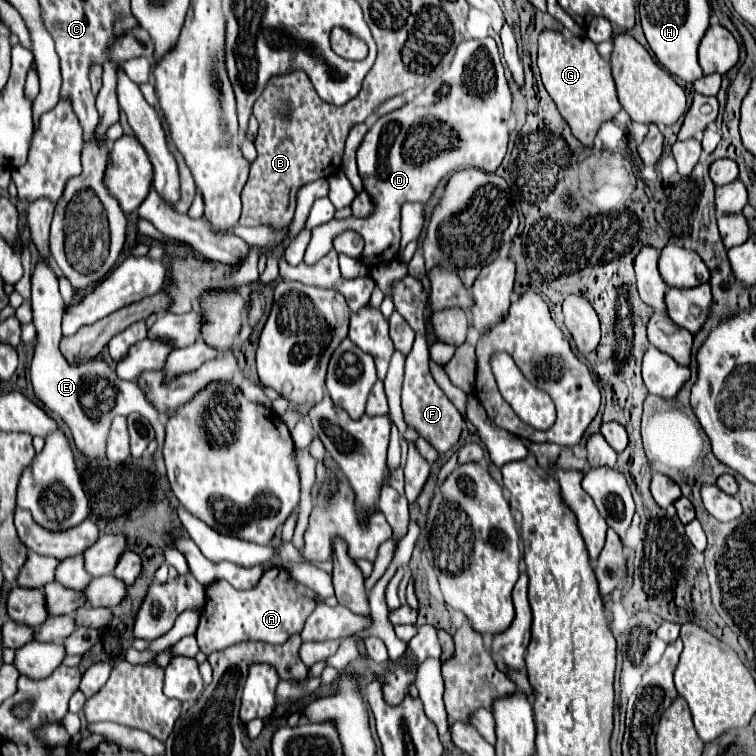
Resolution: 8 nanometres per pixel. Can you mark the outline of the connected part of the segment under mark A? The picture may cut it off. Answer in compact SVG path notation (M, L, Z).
M270 568L268 572L264 572L256 588L244 592L228 586L228 582L224 580L216 580L206 590L206 606L200 614L196 640L204 654L212 654L214 650L224 650L244 640L282 644L288 640L290 634L302 630L306 618L320 602L322 598L314 590L296 582L282 568Z

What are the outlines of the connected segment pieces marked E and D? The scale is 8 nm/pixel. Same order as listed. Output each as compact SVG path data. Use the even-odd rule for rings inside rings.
M40 260L32 274L32 324L36 328L36 346L34 346L34 358L30 364L30 378L34 386L34 394L44 406L58 414L70 428L72 438L76 446L84 452L88 462L100 462L104 458L106 450L106 436L110 430L110 424L116 416L128 416L132 412L142 412L150 422L156 433L158 448L154 453L154 459L158 460L162 454L165 437L165 426L160 422L158 410L144 398L144 392L136 382L120 380L106 362L90 360L86 364L70 366L66 358L62 356L58 344L62 338L60 320L64 314L64 300L58 290L58 276L50 268L48 262Z
M494 38L460 42L460 46L456 48L456 54L454 54L454 60L452 60L450 68L434 84L426 86L418 94L416 102L410 100L402 108L380 116L370 126L370 130L366 132L362 144L356 148L358 172L362 176L366 192L372 196L372 200L376 204L374 214L364 218L364 220L354 218L354 216L344 218L344 220L336 220L334 218L330 222L322 224L322 226L312 228L312 240L308 244L304 262L306 264L314 264L322 256L326 256L334 248L332 246L334 238L338 234L346 232L346 230L354 230L354 232L358 232L364 238L366 248L364 248L364 254L362 254L362 262L366 266L374 266L374 264L380 264L380 262L390 262L398 254L398 248L400 248L400 208L402 208L404 202L422 202L422 204L426 204L432 198L438 182L444 176L448 176L452 172L458 172L458 170L464 170L464 168L480 168L484 172L496 172L496 168L500 166L502 158L506 156L506 148L508 148L508 116L510 116L510 110L512 110L512 94L510 94L508 82L504 78L504 66L500 62L500 54L498 54ZM424 118L436 118L436 122L432 126L428 126L428 124L416 126L416 122L424 122ZM448 134L450 134L450 148L440 150L434 156L426 156L422 160L412 158L414 154L418 154L418 150L434 148L434 144L444 148L448 144Z

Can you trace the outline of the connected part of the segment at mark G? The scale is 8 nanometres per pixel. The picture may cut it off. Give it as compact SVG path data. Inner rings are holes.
M544 30L538 38L538 68L548 94L554 98L558 112L566 118L572 134L588 148L594 146L594 136L602 122L612 120L620 110L610 64L598 54L596 44L588 38L564 38L560 32Z

